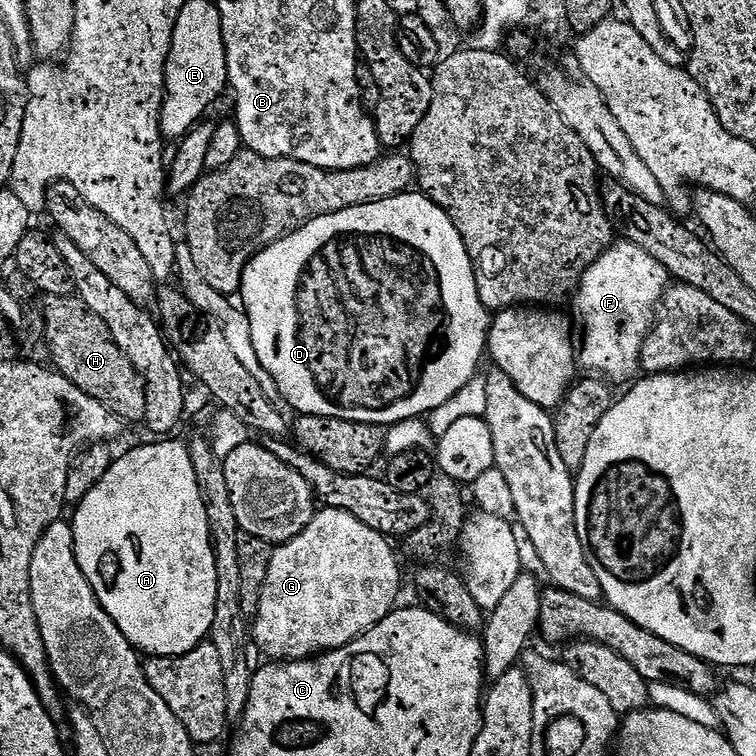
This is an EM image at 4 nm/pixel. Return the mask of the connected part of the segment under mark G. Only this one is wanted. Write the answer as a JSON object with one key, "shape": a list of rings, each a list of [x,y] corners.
{"shape":[[[321,507],[302,534],[273,547],[270,574],[254,617],[254,641],[263,655],[272,662],[307,660],[346,646],[382,622],[397,607],[400,596],[400,564],[388,544],[389,537],[370,530],[352,514]]]}

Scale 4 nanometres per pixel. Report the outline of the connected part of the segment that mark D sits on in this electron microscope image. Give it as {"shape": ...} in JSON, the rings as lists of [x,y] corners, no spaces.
{"shape":[[[409,190],[400,192],[396,196],[391,196],[385,200],[375,200],[369,204],[362,206],[354,206],[346,210],[338,210],[334,214],[326,214],[314,218],[310,222],[306,222],[303,228],[296,228],[284,236],[281,240],[275,240],[268,247],[258,253],[246,266],[244,277],[240,283],[239,299],[242,301],[244,312],[248,315],[250,322],[250,334],[254,342],[254,350],[258,350],[258,362],[262,362],[262,366],[270,374],[270,378],[274,378],[276,388],[279,390],[283,403],[288,403],[293,408],[293,413],[302,416],[325,416],[326,418],[342,418],[346,422],[358,422],[359,424],[378,424],[381,426],[391,426],[402,422],[403,420],[415,420],[424,418],[429,415],[436,407],[442,406],[443,403],[450,401],[460,390],[467,386],[467,383],[478,376],[476,367],[480,364],[480,359],[485,359],[486,345],[488,342],[488,329],[490,327],[490,312],[485,308],[480,295],[478,294],[478,286],[476,285],[476,275],[472,269],[472,259],[464,245],[462,234],[458,234],[458,230],[454,226],[454,222],[450,222],[450,218],[443,210],[434,203],[434,201],[425,196],[419,190]]]}

